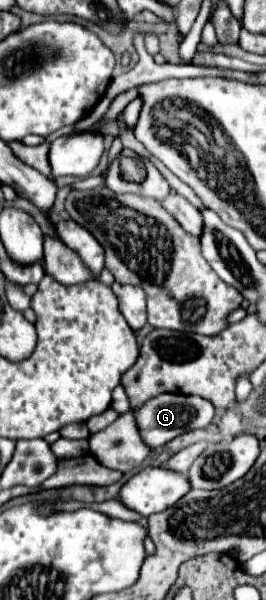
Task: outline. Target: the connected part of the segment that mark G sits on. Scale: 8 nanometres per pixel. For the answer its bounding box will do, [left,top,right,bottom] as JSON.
[135,394,215,448]

